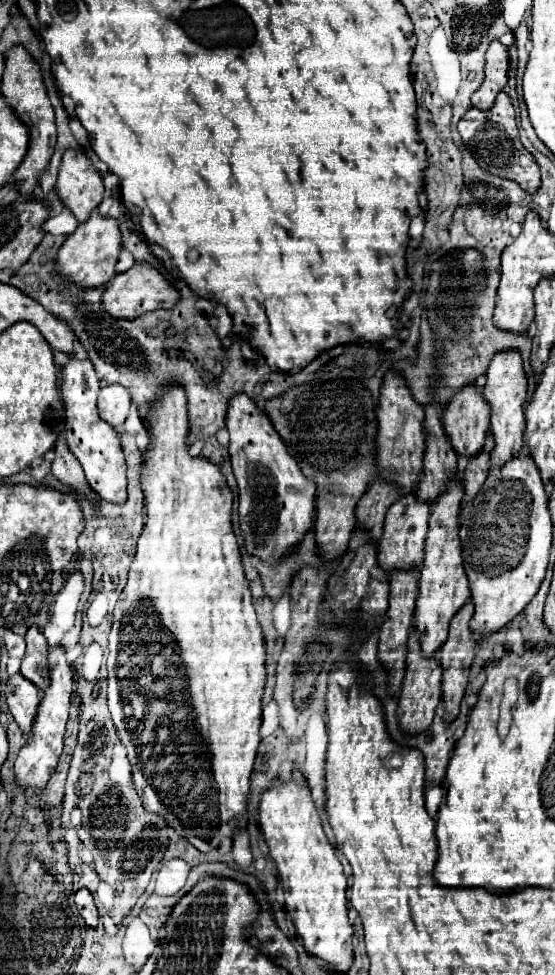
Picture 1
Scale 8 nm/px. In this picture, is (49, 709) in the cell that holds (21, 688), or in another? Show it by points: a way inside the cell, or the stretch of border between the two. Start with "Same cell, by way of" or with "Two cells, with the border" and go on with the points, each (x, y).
Two cells, with the border (26, 736), (30, 735), (31, 727), (35, 718), (35, 711), (37, 711), (39, 703), (42, 701), (43, 698), (42, 693)

